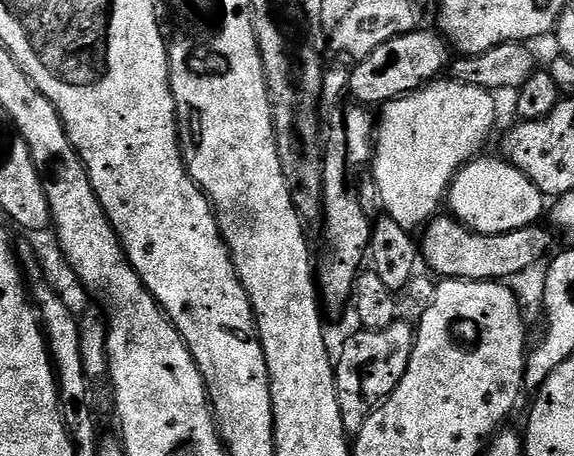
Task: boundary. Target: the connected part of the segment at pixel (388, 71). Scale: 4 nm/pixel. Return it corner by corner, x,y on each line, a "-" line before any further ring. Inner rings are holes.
418,31
399,35
383,47
375,47
371,55
356,62
349,73
348,96
354,102
366,107
384,107
396,97
406,97
408,93
414,93
430,81
436,81
448,70
451,60
451,46
440,32
425,33

